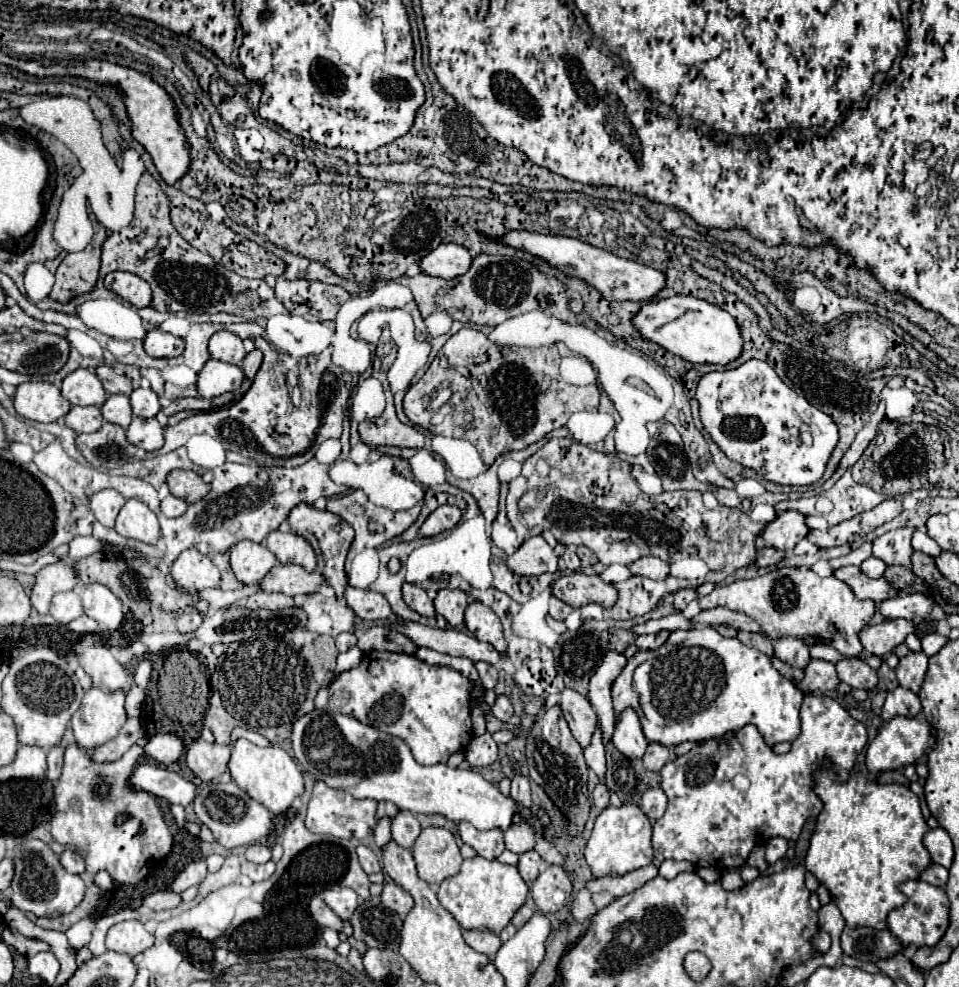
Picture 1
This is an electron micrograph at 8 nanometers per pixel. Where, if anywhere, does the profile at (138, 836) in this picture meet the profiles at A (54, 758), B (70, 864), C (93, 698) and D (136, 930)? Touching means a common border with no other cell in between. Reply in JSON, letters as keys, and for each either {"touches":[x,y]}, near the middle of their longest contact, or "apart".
{"A":{"touches":[62,764]},"B":{"touches":[82,857]},"C":{"touches":[81,747]},"D":"apart"}

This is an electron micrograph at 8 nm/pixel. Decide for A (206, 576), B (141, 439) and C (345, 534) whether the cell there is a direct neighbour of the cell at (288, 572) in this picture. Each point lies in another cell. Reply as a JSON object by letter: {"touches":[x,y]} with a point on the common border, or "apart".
{"A":"apart","B":"apart","C":{"touches":[322,576]}}

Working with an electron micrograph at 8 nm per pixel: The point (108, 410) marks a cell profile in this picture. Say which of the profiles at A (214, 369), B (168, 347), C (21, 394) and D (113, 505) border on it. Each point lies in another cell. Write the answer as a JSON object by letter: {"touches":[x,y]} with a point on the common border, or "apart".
{"A":"apart","B":"apart","C":"apart","D":"apart"}

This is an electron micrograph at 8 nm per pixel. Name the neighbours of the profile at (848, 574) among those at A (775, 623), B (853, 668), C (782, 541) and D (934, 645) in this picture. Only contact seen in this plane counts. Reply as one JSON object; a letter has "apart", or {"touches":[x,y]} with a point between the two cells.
{"A":{"touches":[853,592]},"B":"apart","C":"apart","D":"apart"}

